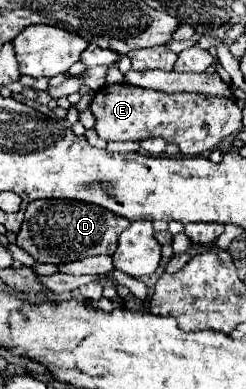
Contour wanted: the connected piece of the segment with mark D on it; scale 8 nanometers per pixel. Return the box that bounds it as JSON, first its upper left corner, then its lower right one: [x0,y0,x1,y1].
[17,200,129,262]

